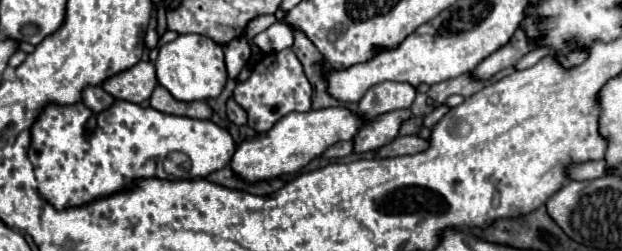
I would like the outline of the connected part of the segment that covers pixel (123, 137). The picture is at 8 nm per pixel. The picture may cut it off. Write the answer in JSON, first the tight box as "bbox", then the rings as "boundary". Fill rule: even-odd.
{"bbox":[28,99,236,209],"boundary":[[[116,99],[108,109],[100,113],[92,113],[82,101],[74,105],[56,105],[56,103],[46,105],[38,113],[38,119],[34,121],[34,127],[30,129],[28,159],[34,165],[38,193],[42,195],[42,199],[46,199],[50,205],[58,209],[70,209],[70,207],[82,207],[86,203],[92,203],[94,199],[114,195],[124,189],[132,189],[134,181],[142,177],[144,179],[148,177],[174,179],[162,167],[166,155],[172,151],[182,151],[190,157],[192,167],[190,167],[188,179],[204,179],[212,171],[226,167],[234,155],[234,149],[236,145],[230,133],[212,121],[166,115],[152,107],[142,107],[136,103],[126,103],[122,99]],[[90,119],[96,119],[94,131],[86,131],[86,125]]]}

